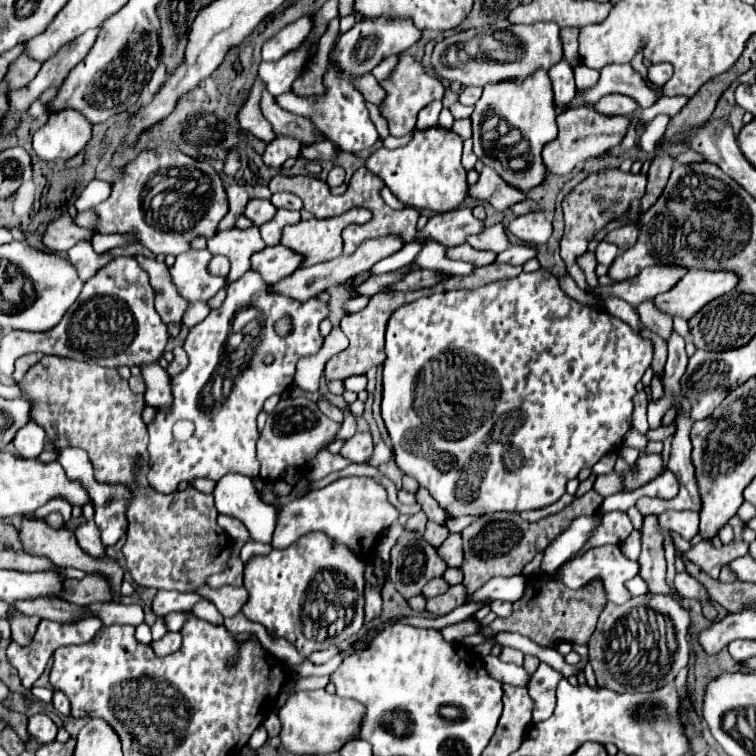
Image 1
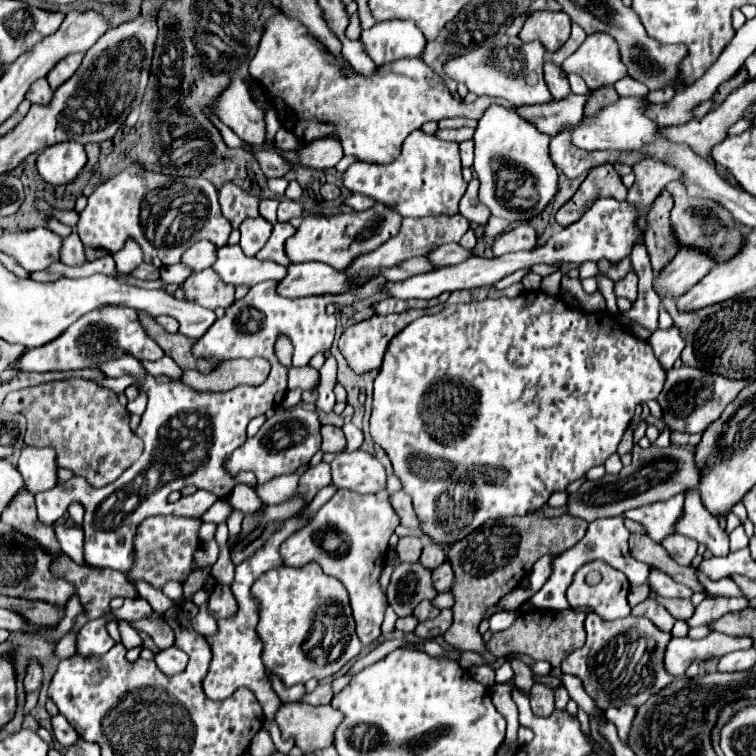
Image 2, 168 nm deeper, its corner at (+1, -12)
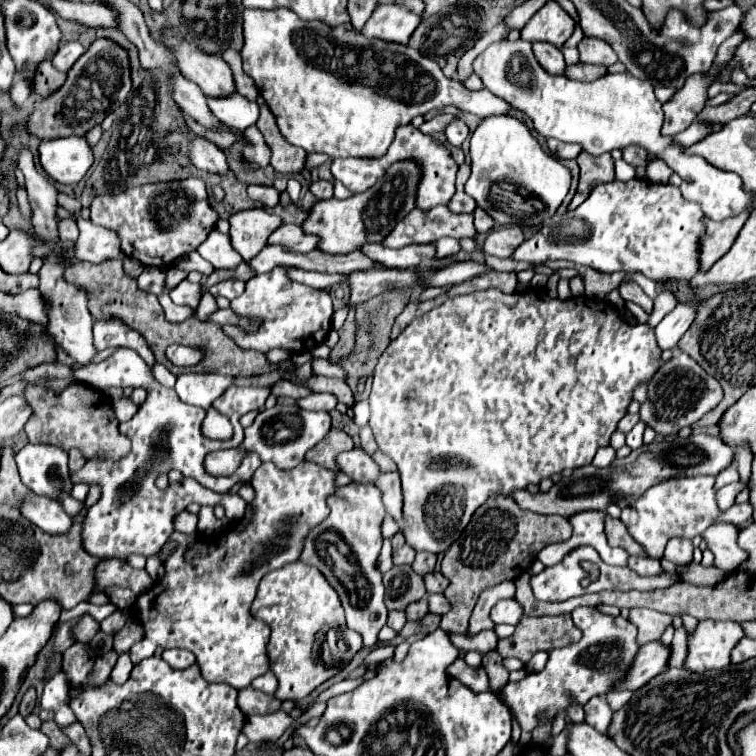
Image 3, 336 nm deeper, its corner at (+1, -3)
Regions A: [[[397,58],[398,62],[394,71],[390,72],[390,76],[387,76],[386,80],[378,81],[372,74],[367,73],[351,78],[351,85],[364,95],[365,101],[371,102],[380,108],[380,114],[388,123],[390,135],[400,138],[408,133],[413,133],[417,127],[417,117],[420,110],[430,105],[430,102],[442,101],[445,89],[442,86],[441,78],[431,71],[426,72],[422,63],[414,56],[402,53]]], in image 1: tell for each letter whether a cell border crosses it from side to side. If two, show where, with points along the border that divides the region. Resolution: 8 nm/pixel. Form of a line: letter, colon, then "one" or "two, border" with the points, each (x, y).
A: two, border (379, 81), (378, 83), (385, 93), (384, 98), (378, 104), (379, 106)

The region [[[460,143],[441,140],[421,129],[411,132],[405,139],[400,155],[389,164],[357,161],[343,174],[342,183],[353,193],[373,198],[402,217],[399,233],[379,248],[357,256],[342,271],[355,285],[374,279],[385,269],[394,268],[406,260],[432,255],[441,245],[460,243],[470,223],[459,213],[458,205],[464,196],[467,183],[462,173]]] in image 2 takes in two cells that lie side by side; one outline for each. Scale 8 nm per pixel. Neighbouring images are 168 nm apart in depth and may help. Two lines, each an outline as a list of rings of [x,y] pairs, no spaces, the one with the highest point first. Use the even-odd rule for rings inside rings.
[[[418,129],[407,136],[396,160],[389,164],[357,161],[346,169],[342,176],[342,183],[349,191],[369,196],[385,207],[397,211],[402,218],[425,219],[426,217],[452,216],[459,213],[458,205],[468,185],[461,175],[461,170],[460,143],[441,140],[436,135],[425,134]]]
[[[461,213],[452,216],[426,217],[425,219],[402,218],[402,225],[397,235],[389,238],[379,248],[357,256],[348,268],[342,271],[342,274],[349,282],[361,285],[361,283],[366,283],[380,275],[382,270],[394,268],[406,260],[432,255],[432,252],[440,248],[441,245],[460,243],[461,237],[467,233],[470,226],[470,223]]]

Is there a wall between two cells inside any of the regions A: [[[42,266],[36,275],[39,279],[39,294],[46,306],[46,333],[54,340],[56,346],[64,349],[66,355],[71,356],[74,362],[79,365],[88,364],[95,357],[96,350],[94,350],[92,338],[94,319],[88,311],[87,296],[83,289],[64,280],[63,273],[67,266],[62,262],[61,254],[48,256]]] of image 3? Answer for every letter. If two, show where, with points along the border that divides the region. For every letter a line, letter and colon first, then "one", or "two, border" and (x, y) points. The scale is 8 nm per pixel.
A: one

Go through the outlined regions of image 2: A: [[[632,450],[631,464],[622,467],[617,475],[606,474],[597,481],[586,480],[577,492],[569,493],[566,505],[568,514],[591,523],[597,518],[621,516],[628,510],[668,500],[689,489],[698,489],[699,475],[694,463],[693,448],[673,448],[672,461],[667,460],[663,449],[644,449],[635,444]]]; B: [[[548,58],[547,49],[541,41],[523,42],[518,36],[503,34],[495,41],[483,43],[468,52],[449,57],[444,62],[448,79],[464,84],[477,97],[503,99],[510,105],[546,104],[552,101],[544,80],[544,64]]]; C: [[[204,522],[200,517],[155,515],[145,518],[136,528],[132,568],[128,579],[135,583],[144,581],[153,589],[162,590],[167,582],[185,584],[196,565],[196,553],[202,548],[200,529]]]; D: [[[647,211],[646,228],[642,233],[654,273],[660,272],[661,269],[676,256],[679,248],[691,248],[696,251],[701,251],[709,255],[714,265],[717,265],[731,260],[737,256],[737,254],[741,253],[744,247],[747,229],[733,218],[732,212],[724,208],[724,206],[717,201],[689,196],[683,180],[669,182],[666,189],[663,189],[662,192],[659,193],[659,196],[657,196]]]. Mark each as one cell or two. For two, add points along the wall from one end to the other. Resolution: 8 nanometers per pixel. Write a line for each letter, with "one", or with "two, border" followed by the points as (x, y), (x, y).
A: one
B: one
C: one
D: two, border (666, 188), (673, 200), (669, 212), (669, 222), (673, 238), (679, 247)

